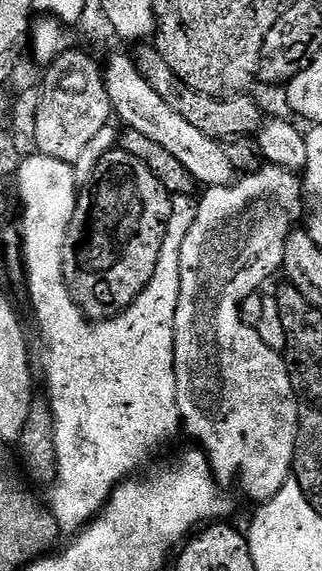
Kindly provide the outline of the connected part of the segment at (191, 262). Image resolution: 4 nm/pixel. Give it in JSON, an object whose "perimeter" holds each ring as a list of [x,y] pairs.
{"perimeter":[[[265,164],[257,172],[244,174],[230,186],[212,186],[206,191],[203,199],[198,199],[195,208],[195,219],[185,236],[185,244],[181,244],[181,296],[177,300],[175,313],[175,375],[177,376],[177,404],[179,405],[179,421],[182,429],[192,438],[194,445],[206,454],[211,473],[216,482],[239,482],[243,494],[252,498],[255,504],[267,502],[292,477],[295,465],[295,441],[299,427],[299,402],[295,399],[295,389],[287,371],[284,355],[278,350],[269,348],[265,340],[261,340],[258,329],[247,326],[241,320],[239,305],[250,294],[258,294],[264,288],[267,278],[277,275],[283,269],[283,252],[287,237],[296,229],[295,222],[302,223],[305,218],[305,195],[303,193],[303,178],[296,171],[286,170],[280,166]]]}

